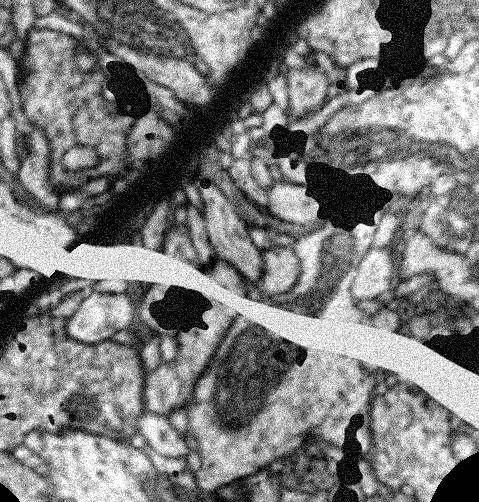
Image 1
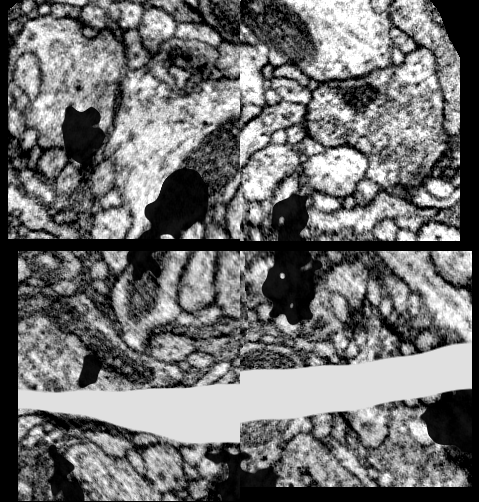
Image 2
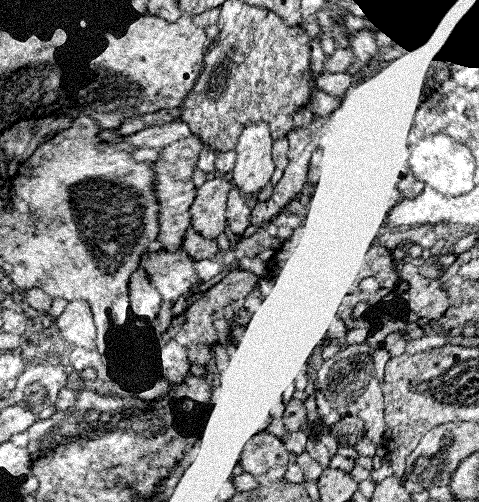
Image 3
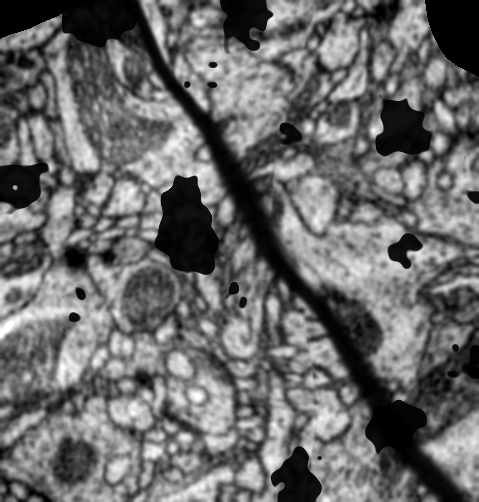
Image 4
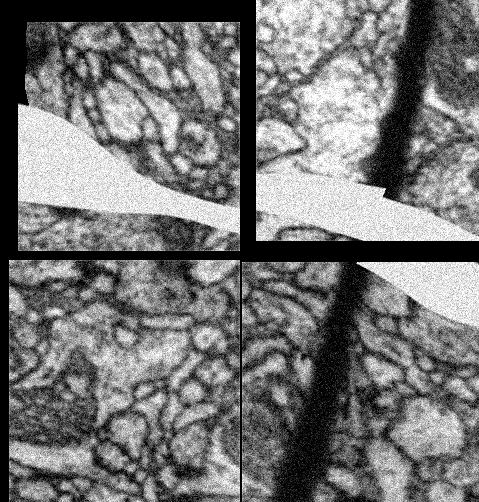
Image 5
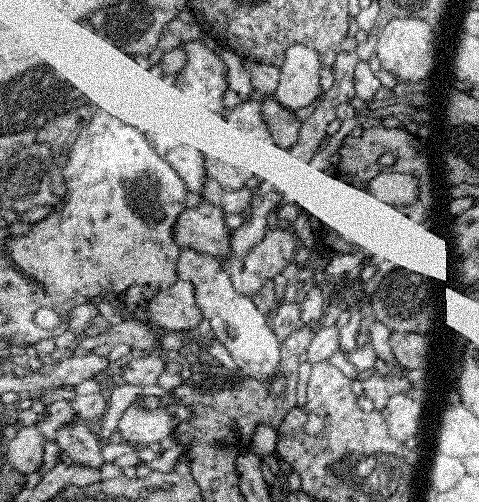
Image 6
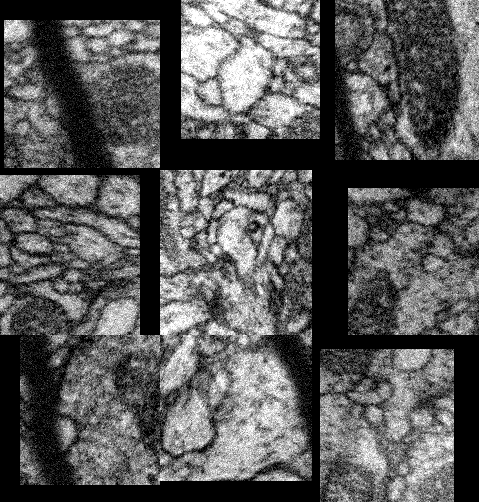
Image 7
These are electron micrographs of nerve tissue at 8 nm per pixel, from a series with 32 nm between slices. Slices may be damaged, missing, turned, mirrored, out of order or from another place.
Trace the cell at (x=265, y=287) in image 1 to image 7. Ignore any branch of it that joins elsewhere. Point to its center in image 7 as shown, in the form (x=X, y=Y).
(x=71, y=187)

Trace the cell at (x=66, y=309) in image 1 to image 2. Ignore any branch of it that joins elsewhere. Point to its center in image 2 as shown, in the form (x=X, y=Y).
(x=365, y=189)

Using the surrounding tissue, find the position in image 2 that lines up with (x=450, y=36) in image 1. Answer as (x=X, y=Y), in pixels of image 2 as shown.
(x=30, y=449)

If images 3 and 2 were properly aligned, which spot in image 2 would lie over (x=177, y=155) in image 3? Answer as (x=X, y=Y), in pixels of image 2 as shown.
(x=281, y=111)

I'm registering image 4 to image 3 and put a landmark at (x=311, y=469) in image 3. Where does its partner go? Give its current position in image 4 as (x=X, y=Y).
(x=154, y=203)

